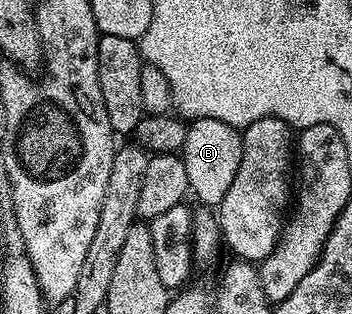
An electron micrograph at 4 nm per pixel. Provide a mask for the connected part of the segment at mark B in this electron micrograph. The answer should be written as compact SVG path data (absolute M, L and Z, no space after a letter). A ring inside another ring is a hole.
M194 119L188 123L188 132L184 142L182 158L186 165L188 190L201 199L208 209L219 208L222 197L226 197L226 189L234 185L234 177L238 174L238 164L242 162L241 132L237 128L213 119Z

